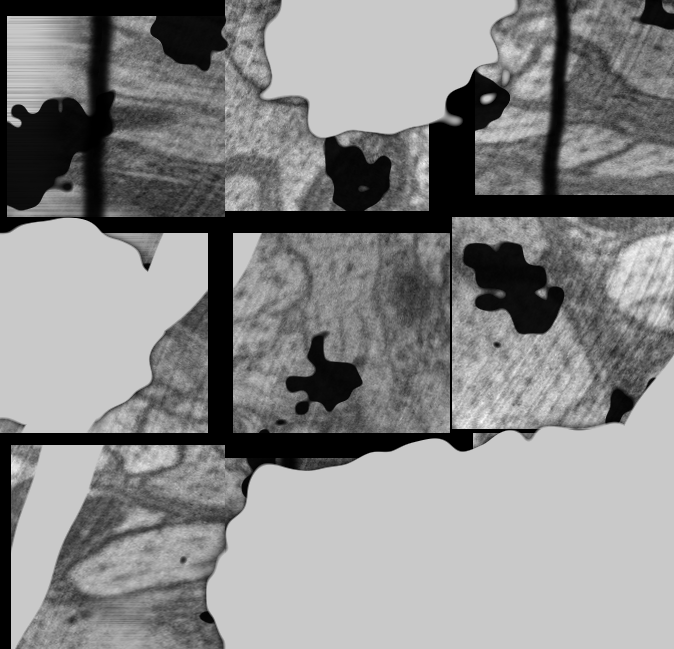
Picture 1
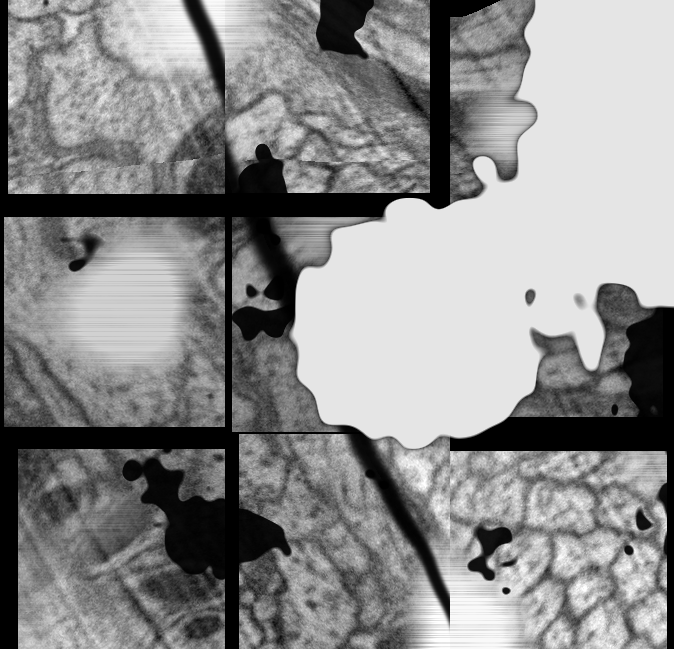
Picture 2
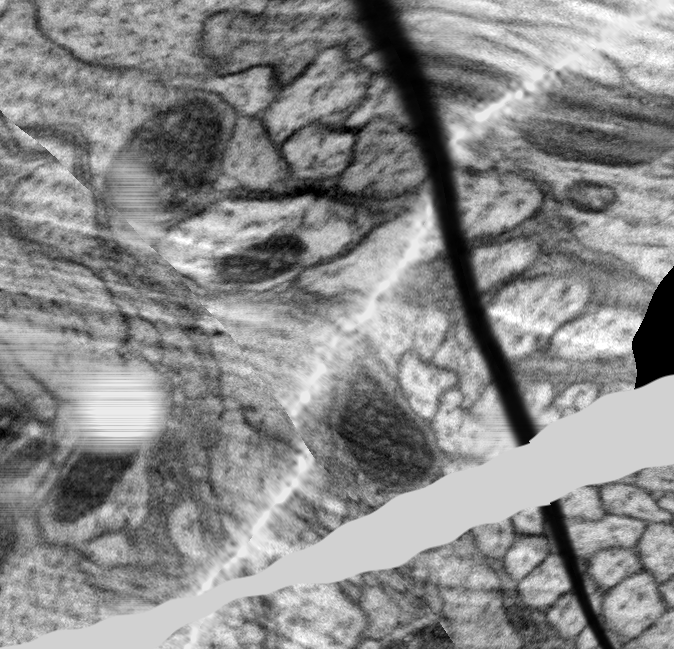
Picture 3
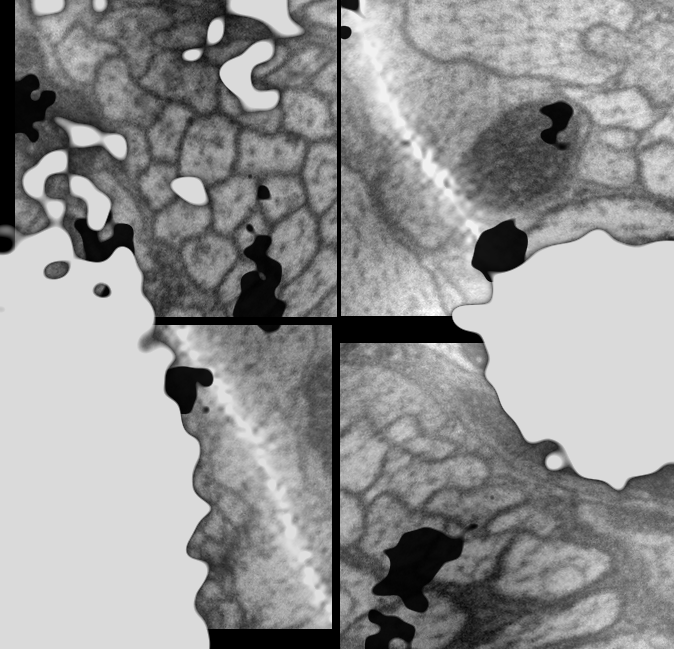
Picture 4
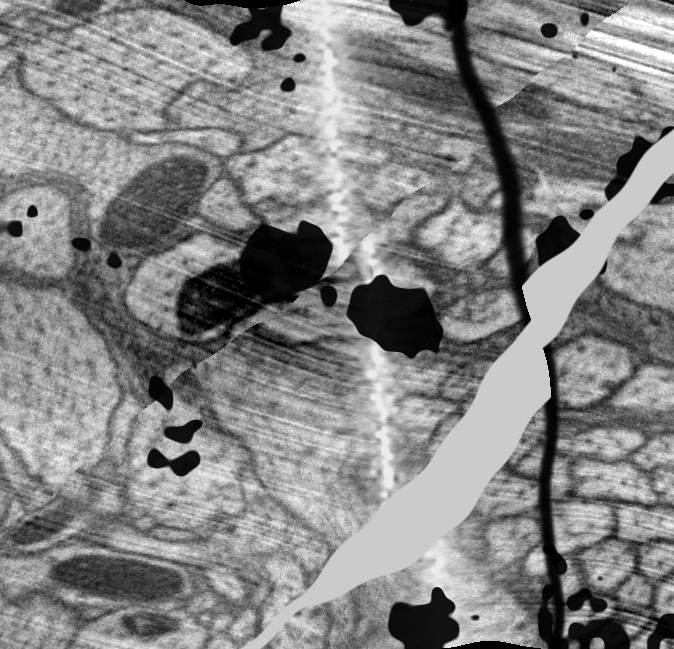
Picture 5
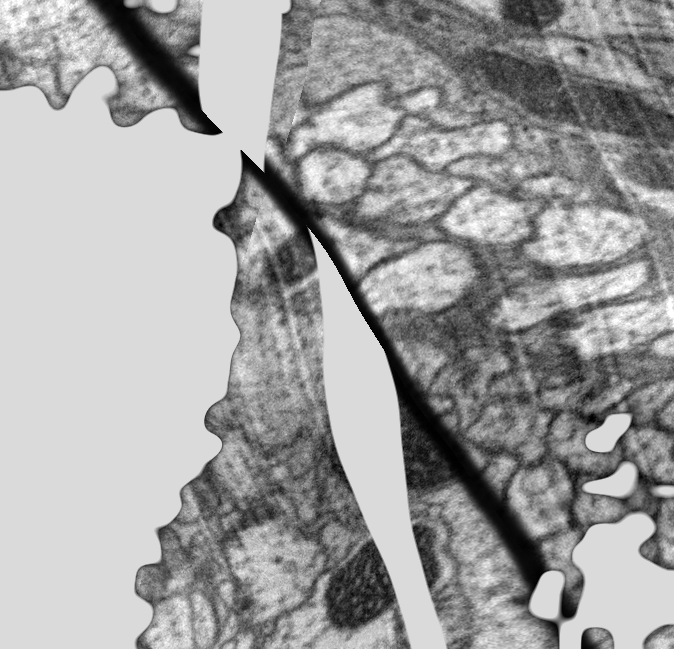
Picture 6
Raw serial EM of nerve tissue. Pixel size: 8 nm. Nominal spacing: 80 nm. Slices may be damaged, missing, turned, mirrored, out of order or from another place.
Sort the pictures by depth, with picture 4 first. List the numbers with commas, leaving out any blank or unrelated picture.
4, 6, 3, 2, 5, 1

